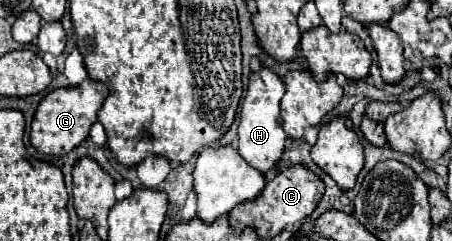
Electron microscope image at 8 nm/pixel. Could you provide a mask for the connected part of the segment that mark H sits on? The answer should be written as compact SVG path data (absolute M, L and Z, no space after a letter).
M261 67L257 73L249 75L249 87L241 103L239 153L249 165L259 169L261 173L267 173L281 159L281 153L285 149L287 135L281 127L281 115L279 115L279 103L283 95L285 95L285 85L277 77L277 73L271 71L269 67Z

